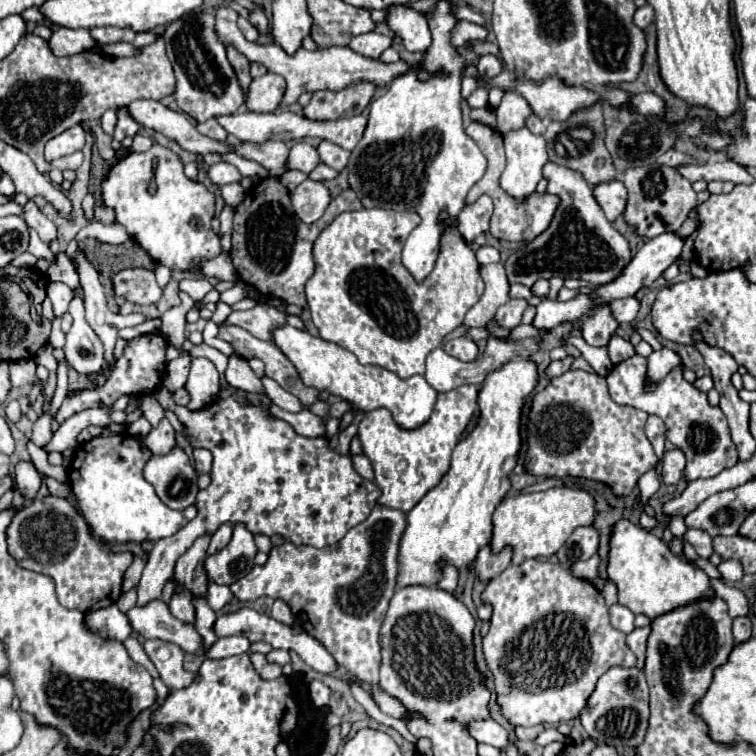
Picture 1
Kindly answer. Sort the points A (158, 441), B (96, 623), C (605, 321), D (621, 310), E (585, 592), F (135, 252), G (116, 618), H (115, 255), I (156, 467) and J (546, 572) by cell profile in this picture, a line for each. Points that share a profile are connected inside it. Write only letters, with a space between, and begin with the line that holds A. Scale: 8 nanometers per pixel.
A
B G
C
D
E J
F H
I

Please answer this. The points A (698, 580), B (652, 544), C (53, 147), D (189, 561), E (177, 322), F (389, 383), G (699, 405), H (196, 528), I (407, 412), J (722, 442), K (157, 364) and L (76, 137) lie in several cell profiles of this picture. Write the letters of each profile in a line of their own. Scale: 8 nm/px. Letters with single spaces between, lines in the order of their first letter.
A B
C L
D
E
F I
G J
H
K

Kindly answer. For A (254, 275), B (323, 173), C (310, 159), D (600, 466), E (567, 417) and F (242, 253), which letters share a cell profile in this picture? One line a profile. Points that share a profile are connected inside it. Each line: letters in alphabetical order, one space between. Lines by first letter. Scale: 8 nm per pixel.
A F
B
C
D E

